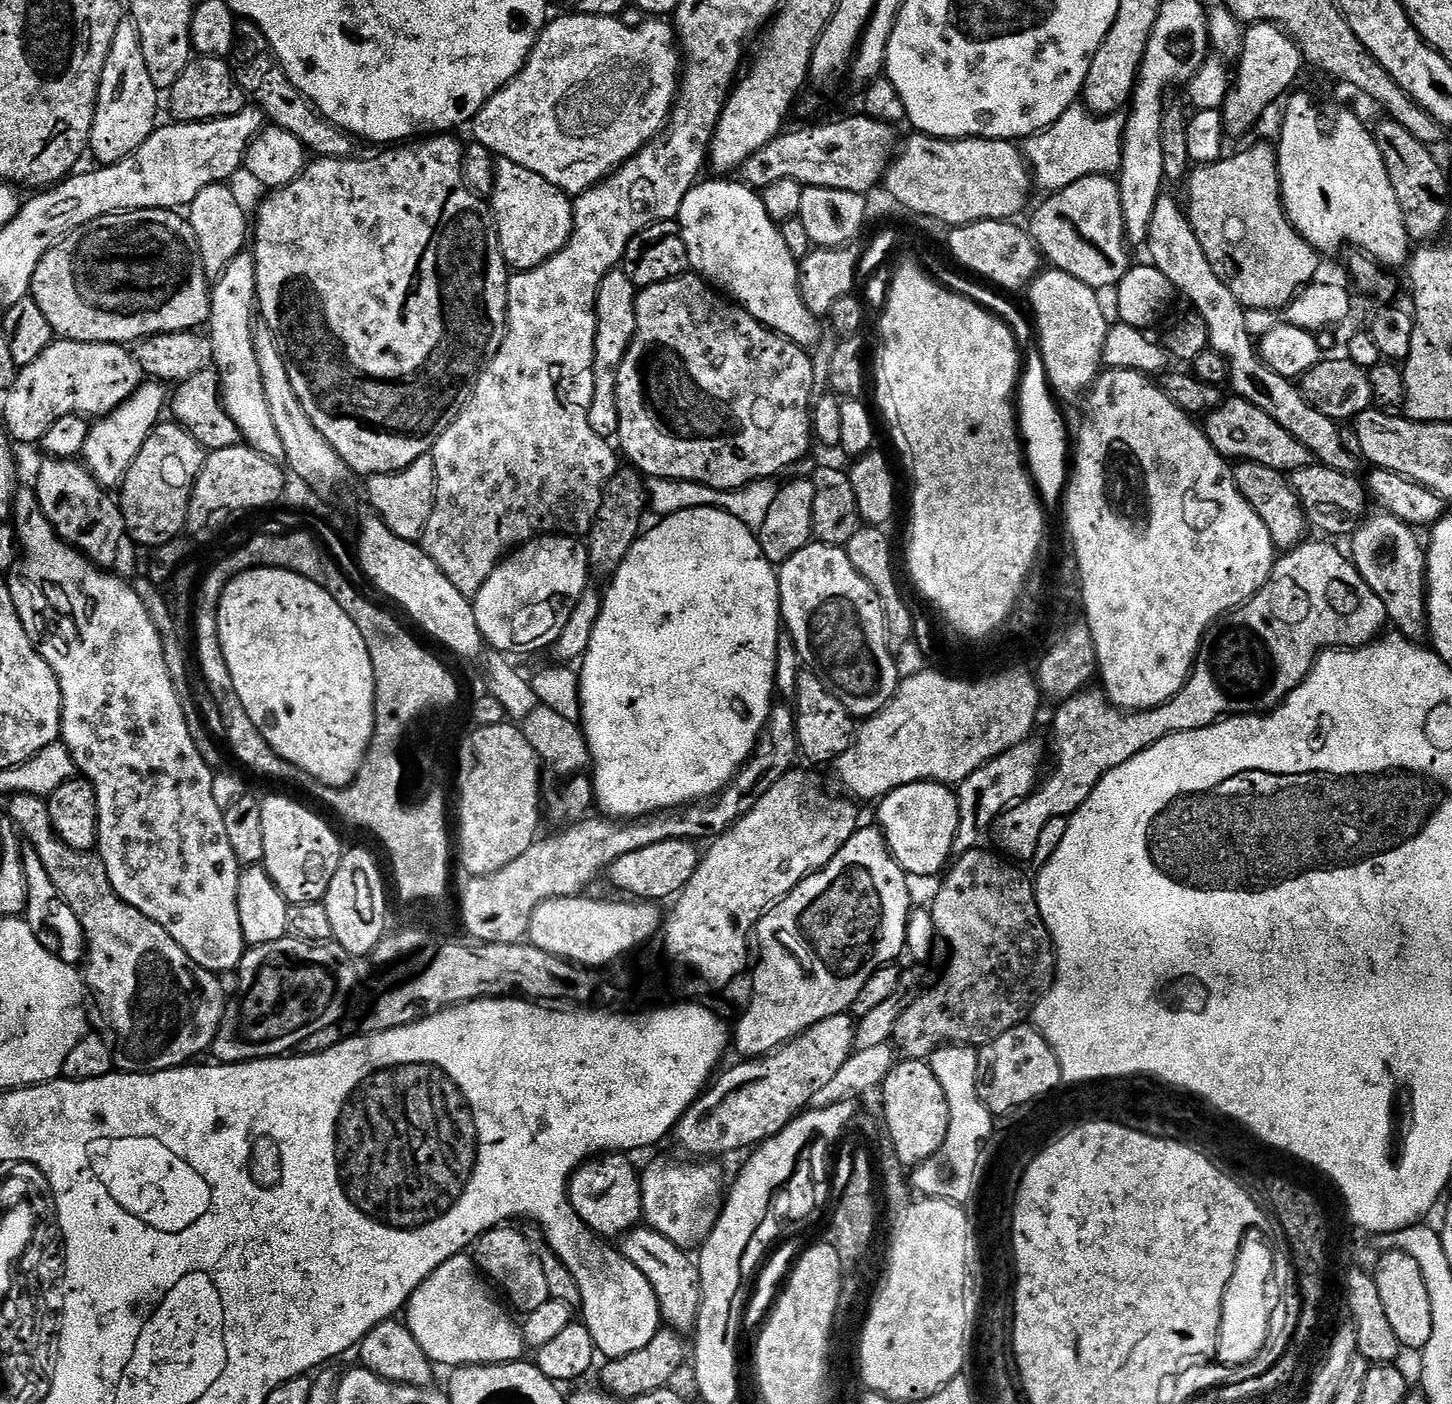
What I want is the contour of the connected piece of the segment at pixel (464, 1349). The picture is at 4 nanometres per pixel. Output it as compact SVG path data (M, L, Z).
M468 1254L452 1256L418 1286L406 1305L406 1323L429 1360L451 1366L494 1364L498 1360L496 1344L521 1343L522 1332L517 1321L515 1324L504 1313L505 1305L500 1305L487 1287L475 1259Z

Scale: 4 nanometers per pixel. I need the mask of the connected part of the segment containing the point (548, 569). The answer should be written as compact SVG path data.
M537 536L535 540L530 540L526 544L521 544L511 554L504 557L500 564L494 570L494 574L490 574L490 578L486 578L486 582L482 586L482 590L478 590L478 594L474 597L474 607L476 609L476 621L478 622L478 630L484 635L484 643L489 649L496 649L505 654L513 654L512 652L540 652L543 648L551 649L555 645L556 640L562 634L562 630L566 626L566 618L570 618L572 613L572 605L578 602L578 598L582 598L584 592L589 591L590 569L588 567L588 550L587 547L575 536Z

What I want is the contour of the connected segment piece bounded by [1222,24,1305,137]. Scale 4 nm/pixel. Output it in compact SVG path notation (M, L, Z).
M1250 24L1243 33L1244 48L1240 52L1236 72L1234 70L1234 83L1222 107L1224 131L1229 137L1246 135L1259 122L1260 115L1293 87L1291 84L1299 78L1300 68L1305 67L1299 46L1278 25Z

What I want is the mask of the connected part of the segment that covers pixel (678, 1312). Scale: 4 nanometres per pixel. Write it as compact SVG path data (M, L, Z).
M637 1226L631 1232L625 1232L618 1248L627 1260L634 1262L634 1266L638 1266L638 1270L642 1271L651 1283L655 1296L659 1300L661 1319L671 1329L681 1334L693 1331L701 1303L699 1265L693 1259L691 1261L683 1249L647 1226Z

